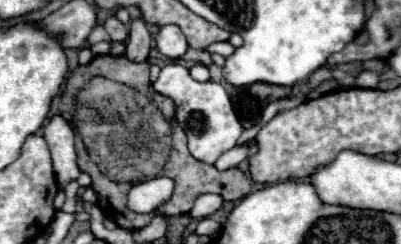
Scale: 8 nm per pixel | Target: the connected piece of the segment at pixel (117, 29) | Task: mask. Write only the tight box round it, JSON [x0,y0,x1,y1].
[104,16,128,42]

